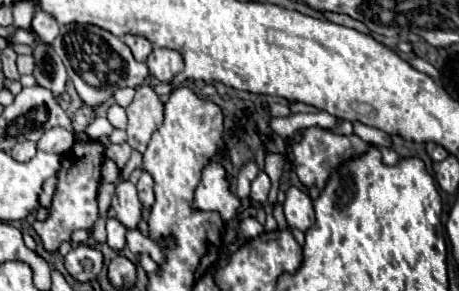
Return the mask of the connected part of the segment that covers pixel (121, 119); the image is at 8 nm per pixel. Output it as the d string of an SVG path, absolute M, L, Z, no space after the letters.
M118 104L109 107L107 111L107 119L114 128L126 129L128 122L126 110Z

